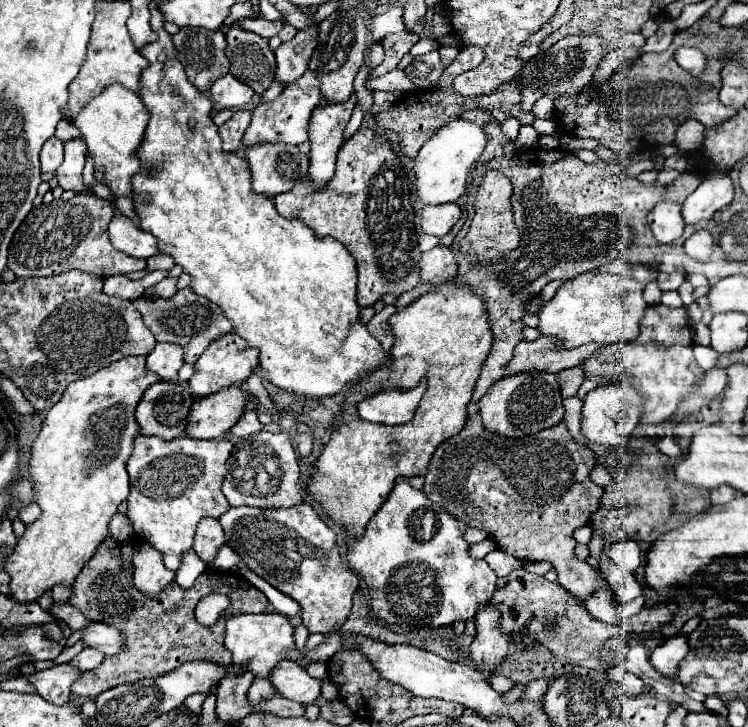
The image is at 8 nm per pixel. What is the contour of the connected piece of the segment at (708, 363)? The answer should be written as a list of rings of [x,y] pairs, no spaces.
[[[695,345],[695,359],[697,359],[701,369],[713,369],[717,363],[717,353],[711,351],[711,347]]]

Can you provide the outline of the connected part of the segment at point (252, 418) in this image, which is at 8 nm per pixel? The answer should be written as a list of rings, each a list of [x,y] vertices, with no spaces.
[[[245,409],[243,415],[239,417],[239,423],[235,423],[229,431],[231,431],[235,437],[247,437],[247,435],[259,433],[261,429],[263,429],[263,425],[259,423],[257,413],[251,411],[251,409]]]

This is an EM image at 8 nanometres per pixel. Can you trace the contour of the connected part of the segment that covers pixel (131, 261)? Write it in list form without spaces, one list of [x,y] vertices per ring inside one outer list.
[[[77,193],[73,199],[63,201],[63,199],[53,199],[51,203],[43,203],[35,209],[31,209],[31,213],[25,217],[25,221],[21,223],[21,227],[17,229],[11,247],[9,247],[9,269],[21,277],[51,277],[51,275],[59,275],[71,269],[79,269],[85,273],[93,273],[97,277],[111,277],[117,273],[131,273],[131,271],[141,271],[145,269],[145,261],[131,257],[127,253],[117,251],[107,235],[107,225],[113,219],[113,207],[111,201],[99,199],[93,193]]]

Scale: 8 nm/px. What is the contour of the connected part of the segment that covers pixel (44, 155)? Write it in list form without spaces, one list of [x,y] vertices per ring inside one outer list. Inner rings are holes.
[[[51,137],[41,149],[41,171],[55,171],[63,163],[63,141]]]

